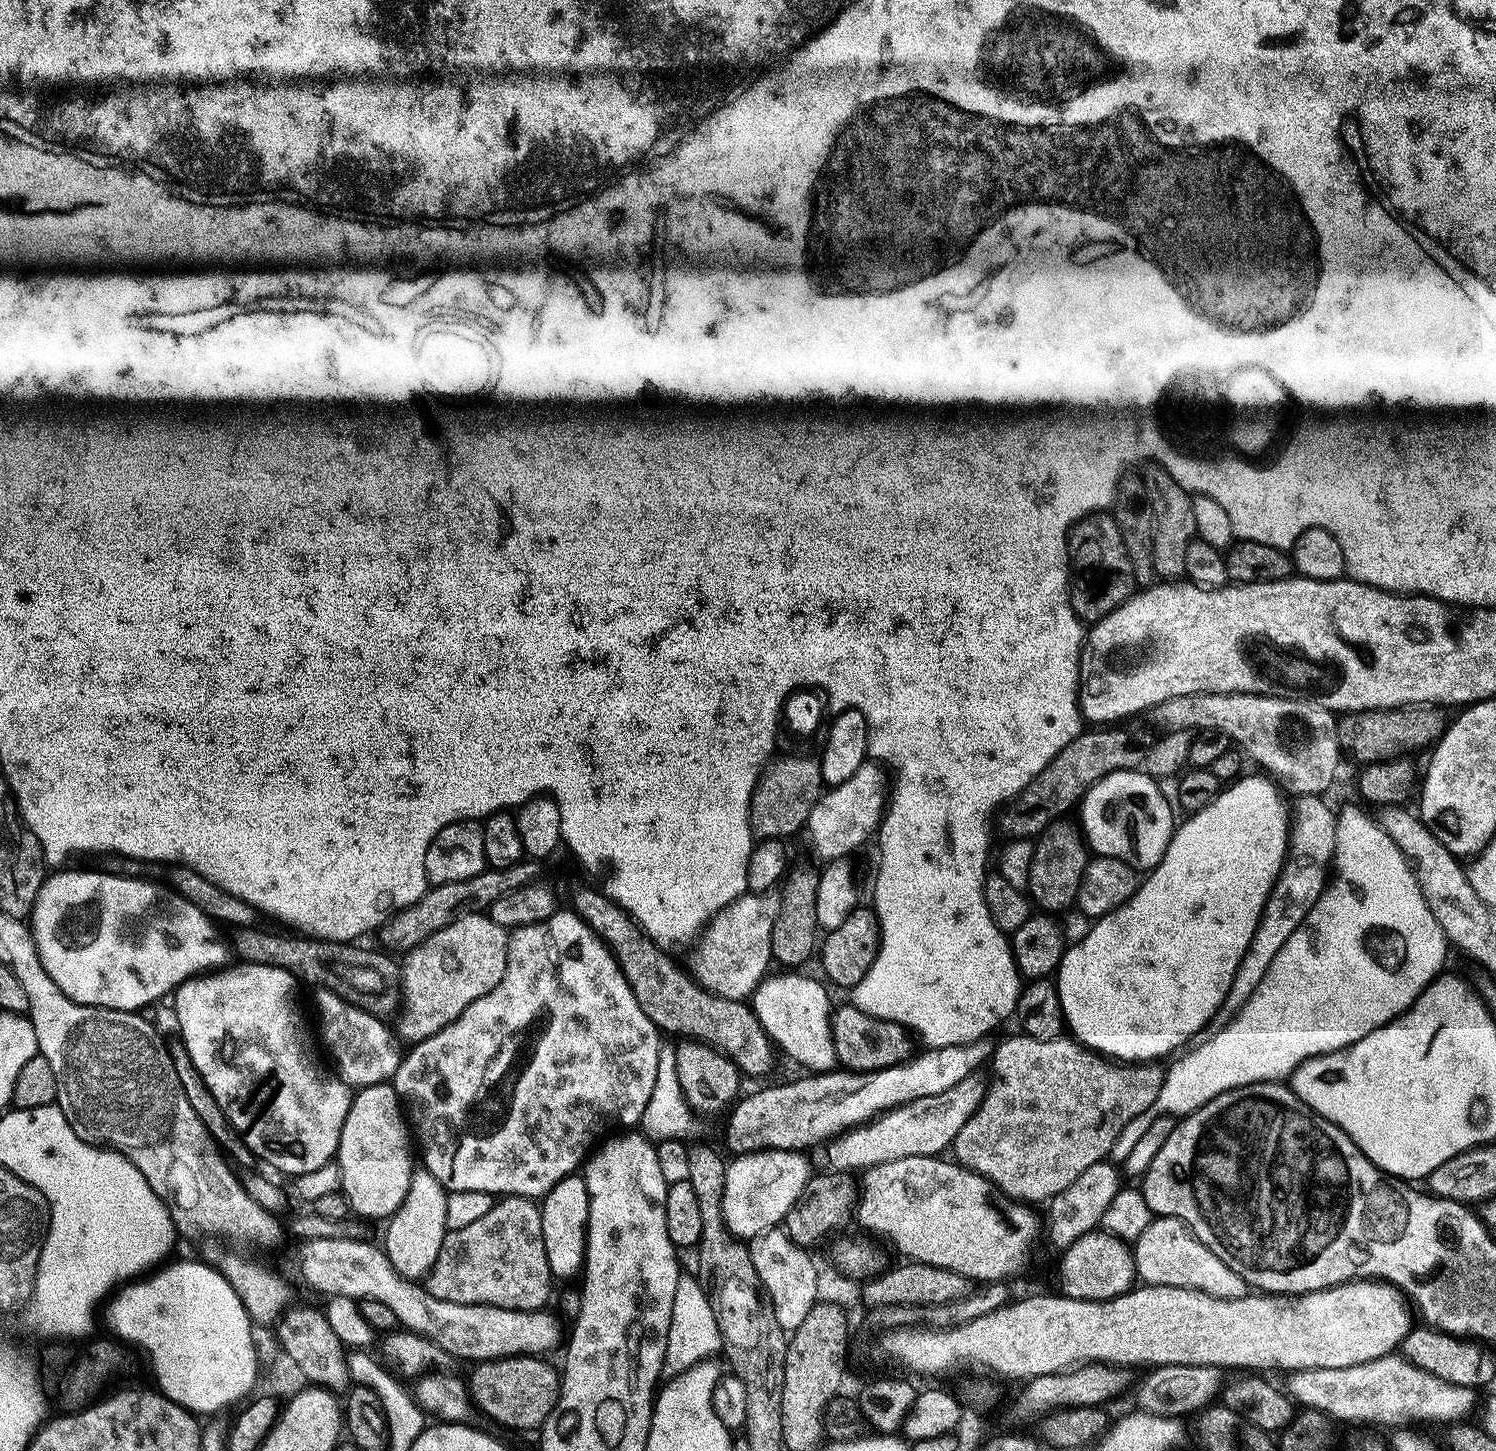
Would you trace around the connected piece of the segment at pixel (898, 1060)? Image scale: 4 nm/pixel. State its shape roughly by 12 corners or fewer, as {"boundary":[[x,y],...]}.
{"boundary":[[854,1004],[831,1021],[837,1063],[881,1072],[909,1063],[911,1035]]}

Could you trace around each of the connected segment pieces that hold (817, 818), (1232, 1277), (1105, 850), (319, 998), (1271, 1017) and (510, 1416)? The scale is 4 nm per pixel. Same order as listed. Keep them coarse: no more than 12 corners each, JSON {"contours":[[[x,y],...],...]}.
{"contours":[[[867,762],[825,791],[806,836],[828,861],[875,837],[890,784]],[[1153,1219],[1134,1241],[1145,1285],[1249,1295],[1181,1220]],[[1115,772],[1084,795],[1097,857],[1151,874],[1177,828],[1159,783]],[[336,993],[315,994],[320,1036],[353,1090],[395,1081],[393,1029]],[[1363,807],[1334,875],[1161,1117],[1287,1081],[1403,1016],[1448,937]],[[540,1358],[479,1363],[473,1407],[520,1432],[543,1429],[561,1373]]]}

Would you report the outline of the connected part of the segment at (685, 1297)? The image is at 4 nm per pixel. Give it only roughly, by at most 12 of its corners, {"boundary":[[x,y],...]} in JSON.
{"boundary":[[681,1277],[665,1379],[723,1353],[715,1306]]}

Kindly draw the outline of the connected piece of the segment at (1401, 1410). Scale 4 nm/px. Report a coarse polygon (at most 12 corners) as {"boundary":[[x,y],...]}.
{"boundary":[[1400,1354],[1291,1373],[1287,1395],[1341,1425],[1456,1426],[1476,1408]]}

